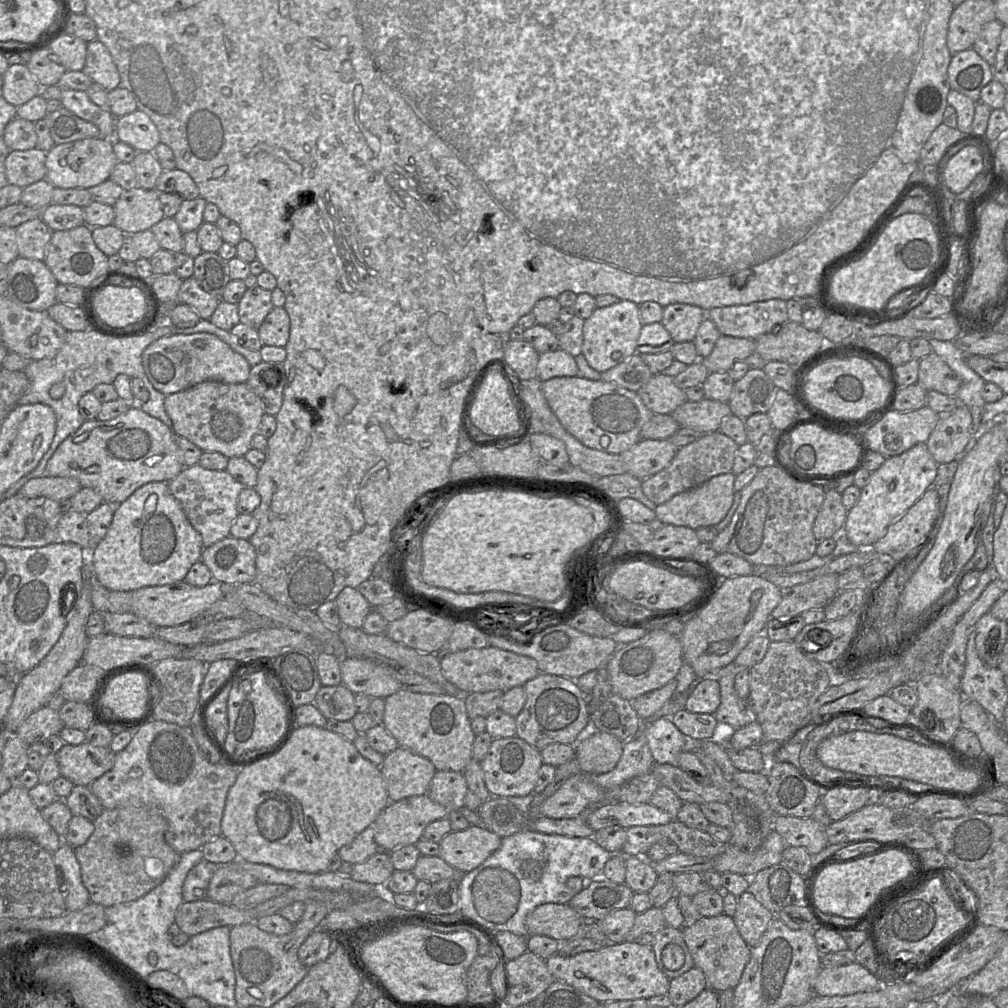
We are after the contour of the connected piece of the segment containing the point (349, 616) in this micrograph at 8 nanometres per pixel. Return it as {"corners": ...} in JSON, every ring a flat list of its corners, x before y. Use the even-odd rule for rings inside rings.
{"corners":[[345,587,335,598,342,625,361,628,373,607,357,588]]}

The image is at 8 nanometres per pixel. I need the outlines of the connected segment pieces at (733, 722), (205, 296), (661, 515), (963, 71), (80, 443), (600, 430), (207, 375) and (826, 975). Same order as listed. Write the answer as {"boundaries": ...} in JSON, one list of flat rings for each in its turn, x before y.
{"boundaries":[[[734,662,718,672,720,704,714,712,714,717,718,722,727,723,735,730,756,721,756,716,749,709,747,700,741,699,735,690,734,679,738,672,740,672,740,667]],[[190,277,184,279,176,296,175,304,185,304,193,308,200,319,209,320,222,301,204,291,198,282]],[[733,472,720,474,699,486,674,495,668,501,657,505,654,511,657,519,663,524,686,526,694,530,704,526,716,526,732,507,735,478]],[[973,49,954,54,948,66,951,89,973,101,980,101,980,92,992,79,992,67]],[[133,405,127,412,108,421,84,421,57,447,46,464,43,476,73,477,79,481,82,488,95,490,103,502,119,505,135,490,149,482,170,482,183,468,182,453,173,430,141,410,140,405]],[[561,376,543,381,542,390,551,410,570,434,587,447,611,454,633,447,641,439,642,427,654,414,637,392,614,382]],[[199,332,195,334,175,334,157,339,142,353,142,365,153,387,171,395,204,381,223,383,245,383,250,374,250,364,239,353,217,336]],[[857,962,838,967,822,967,815,982,814,994,845,996,874,991,882,985,875,974]]]}

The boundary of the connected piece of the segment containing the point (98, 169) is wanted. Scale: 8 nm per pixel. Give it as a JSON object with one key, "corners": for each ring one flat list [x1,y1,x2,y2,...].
{"corners":[[87,138,74,142,55,144,47,153,45,160,47,179,57,188,89,189,110,178,118,160,113,151,113,139]]}

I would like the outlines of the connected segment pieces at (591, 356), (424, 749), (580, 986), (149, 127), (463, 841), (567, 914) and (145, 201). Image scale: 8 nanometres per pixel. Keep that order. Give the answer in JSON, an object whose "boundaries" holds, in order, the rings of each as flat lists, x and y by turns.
{"boundaries":[[[620,299,612,305,597,307,584,321,582,354,593,369,604,372,637,352,642,326,639,305,630,300]],[[400,689,385,698,382,725,400,747,427,758,438,771,463,773,473,759,476,735,467,715,464,695,417,693]],[[636,941,608,943,599,950,581,952,570,957,554,954,545,960,555,981,564,982,595,999,600,1004,648,999,667,994,670,979,658,968,652,946]],[[140,110,116,117,114,140,131,146,137,152,152,152,160,143,155,124]],[[470,825,462,831,451,831,439,842,439,857,458,871,468,873,480,866,501,846,502,838,486,827]],[[545,903,537,906,525,920,528,935,542,935,562,942,570,939,585,922,569,904]],[[155,189,124,190,112,207,113,225,125,235,150,230,164,218,159,192]]]}

